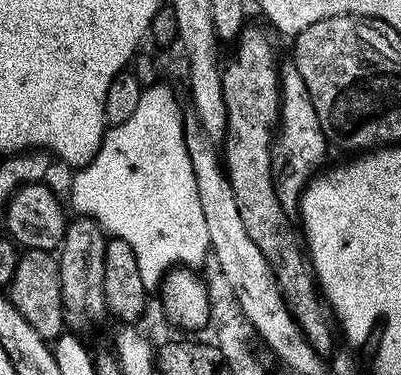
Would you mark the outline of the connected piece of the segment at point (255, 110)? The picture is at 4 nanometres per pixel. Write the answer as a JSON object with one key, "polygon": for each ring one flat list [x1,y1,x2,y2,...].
{"polygon":[[244,28,237,38,235,47,235,54,232,55,231,62,226,62,223,70,227,136,222,142,223,149,221,145,221,157,225,162,227,179,233,187,233,195,237,199,237,211,241,211,241,220,245,223,245,231,249,231,249,239,253,239,253,243,257,243,257,247,261,247,261,253,265,255,269,267,275,273,275,278,281,287,283,298,293,319,309,339,313,351,317,351,320,357,327,359,335,349,335,337,331,334,333,317,321,300,317,278,312,270,308,254,305,252,304,242,301,240,296,226,294,229,290,219,287,218,289,209,281,203,281,199,274,191,275,179,271,170,270,153,272,140,276,136,277,126,280,124,281,65,275,62,275,49,271,46,270,39,259,29]]}

